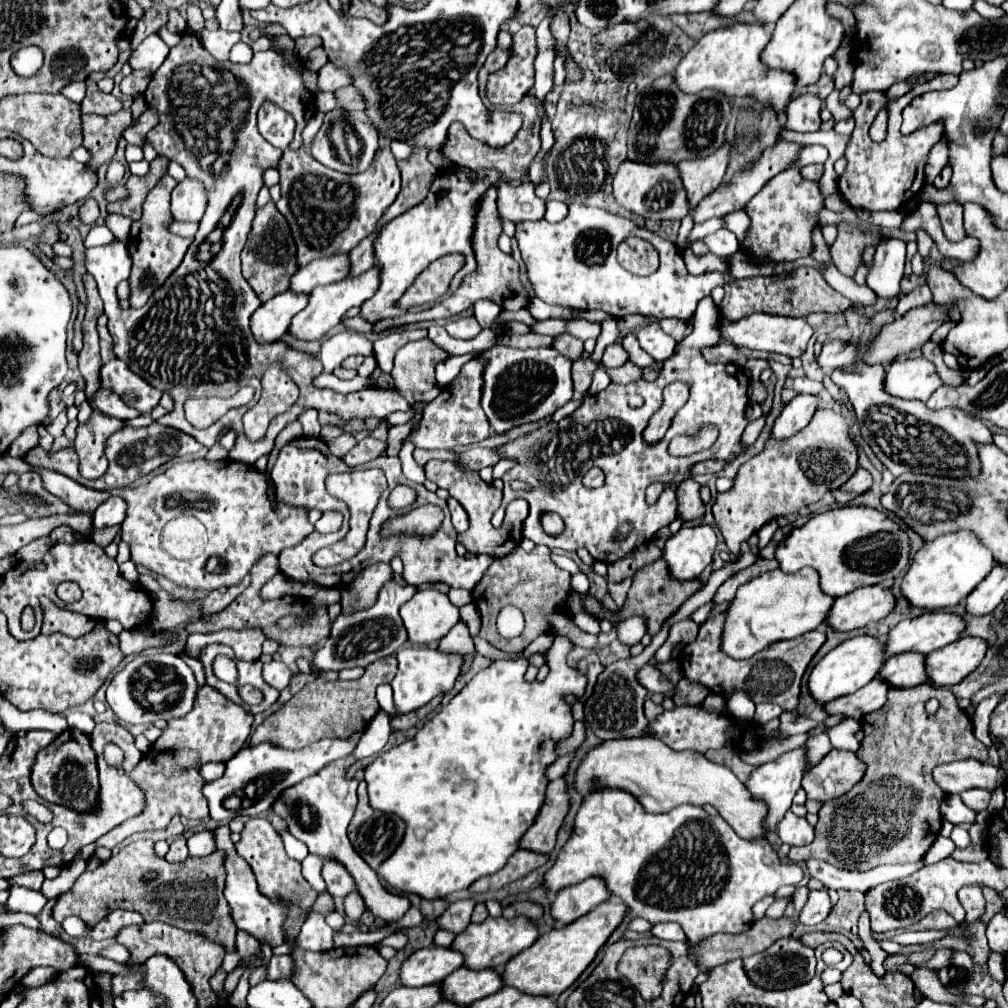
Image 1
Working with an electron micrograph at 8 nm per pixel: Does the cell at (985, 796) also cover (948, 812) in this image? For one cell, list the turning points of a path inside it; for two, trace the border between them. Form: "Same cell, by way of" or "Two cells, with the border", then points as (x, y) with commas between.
Two cells, with the border (960, 794), (962, 800), (971, 809), (973, 809), (973, 811), (976, 812)

